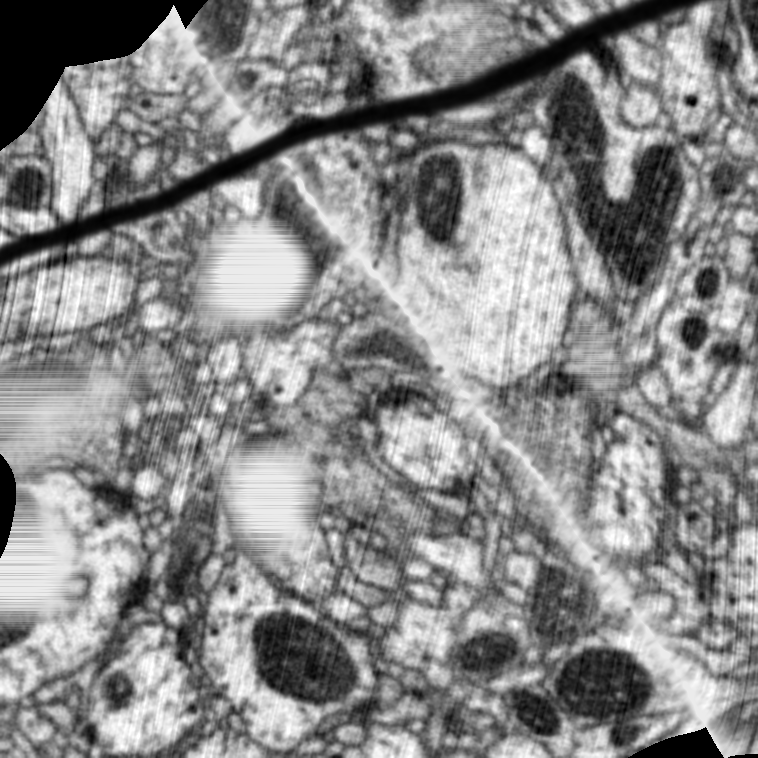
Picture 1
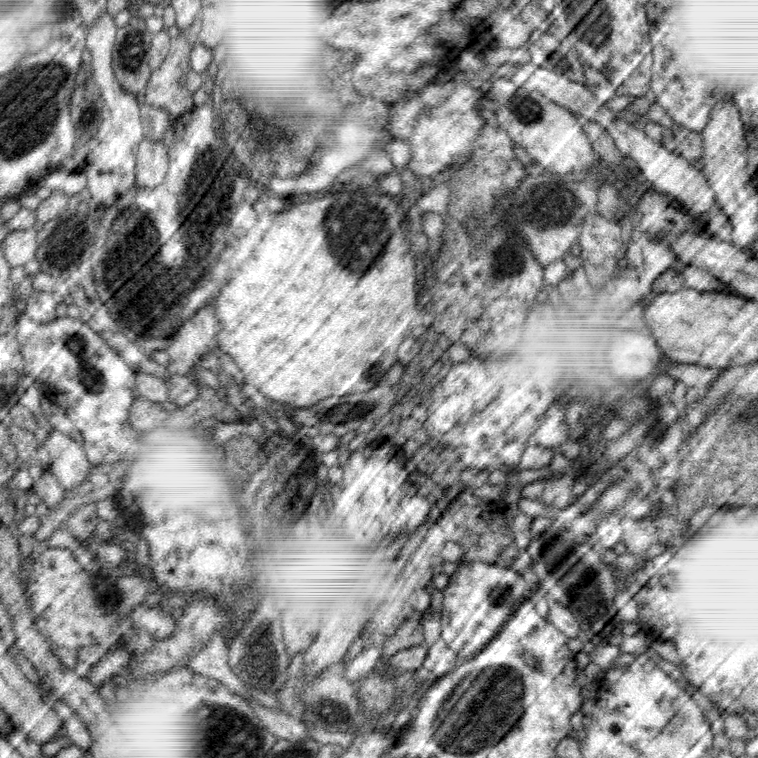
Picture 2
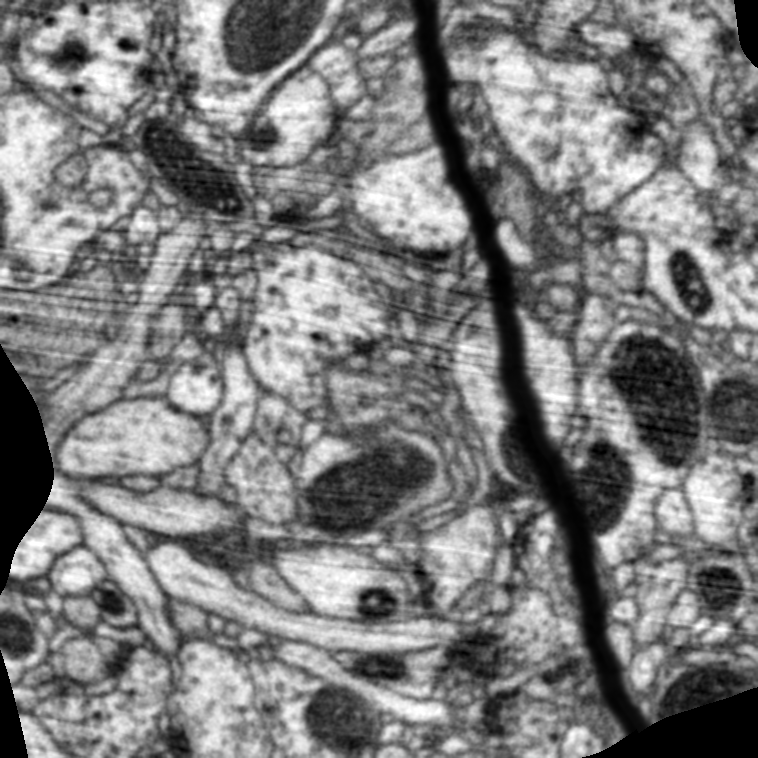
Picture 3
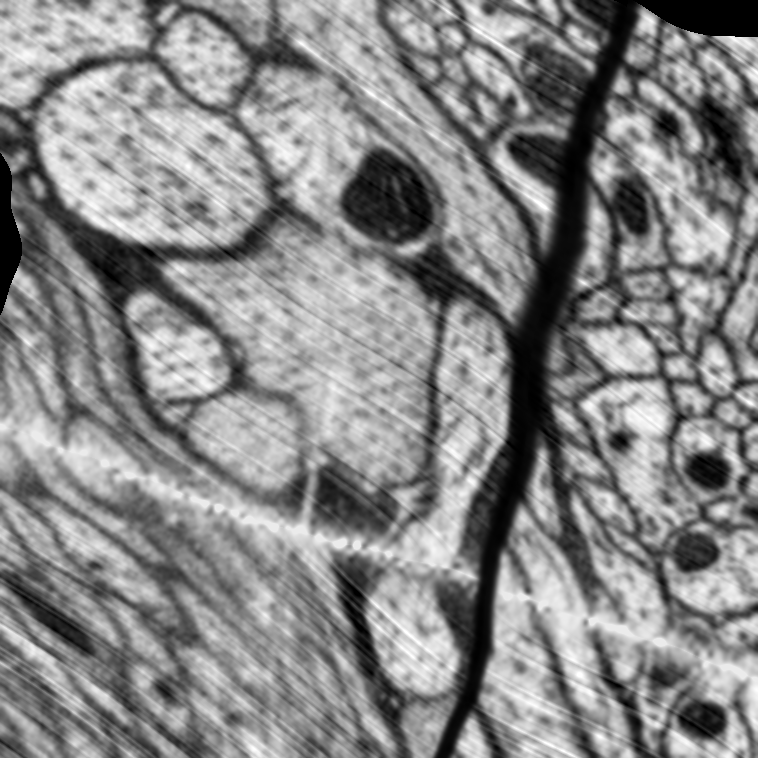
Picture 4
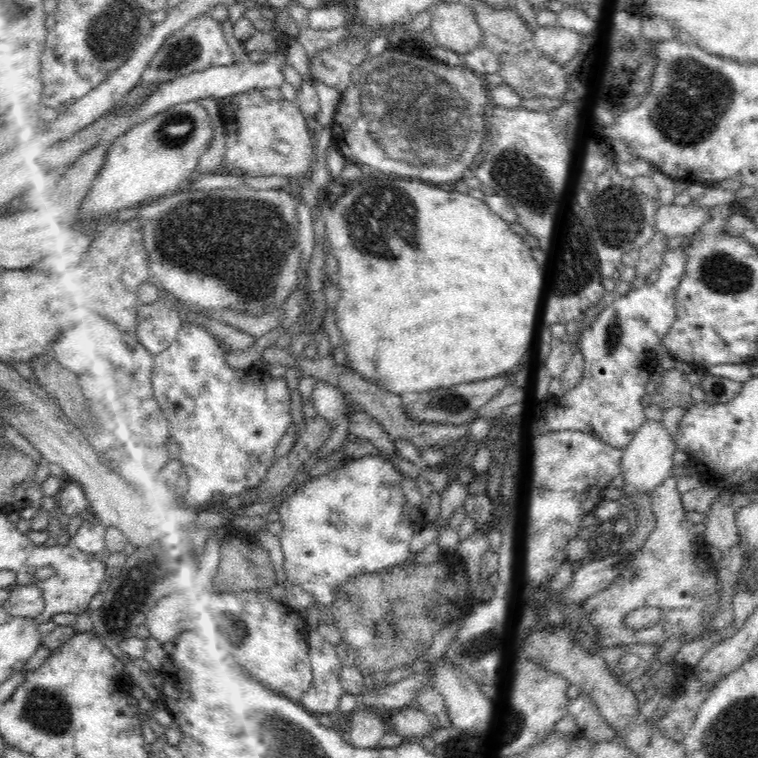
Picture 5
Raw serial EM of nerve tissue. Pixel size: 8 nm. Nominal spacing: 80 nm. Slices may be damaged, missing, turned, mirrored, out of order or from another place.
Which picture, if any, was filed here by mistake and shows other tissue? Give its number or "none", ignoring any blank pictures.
4

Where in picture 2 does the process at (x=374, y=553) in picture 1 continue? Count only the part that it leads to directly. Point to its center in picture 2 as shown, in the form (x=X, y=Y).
(x=409, y=635)

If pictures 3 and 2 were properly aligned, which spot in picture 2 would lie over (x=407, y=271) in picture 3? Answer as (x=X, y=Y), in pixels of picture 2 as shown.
(x=399, y=432)

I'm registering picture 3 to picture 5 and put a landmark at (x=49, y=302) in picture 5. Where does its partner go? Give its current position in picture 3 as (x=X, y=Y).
(x=188, y=441)

